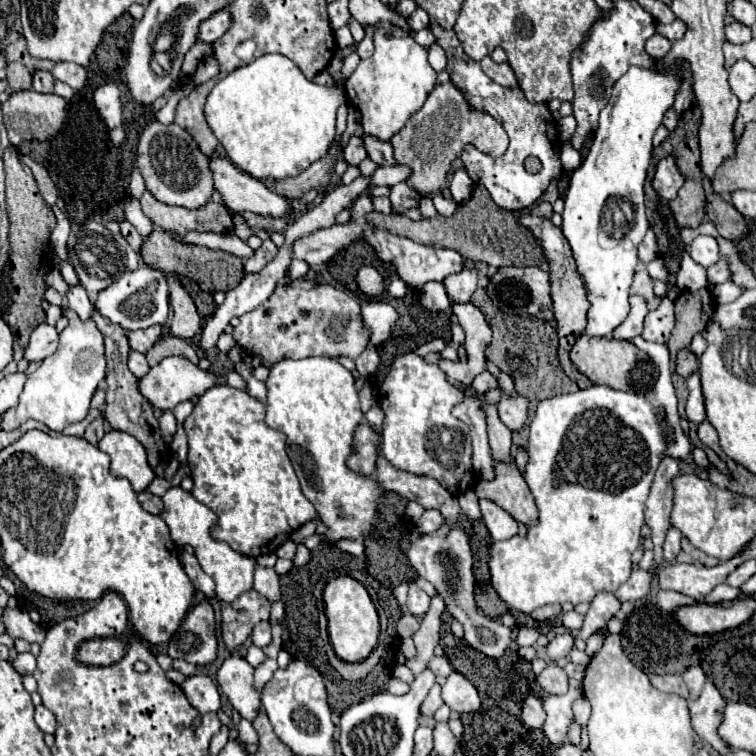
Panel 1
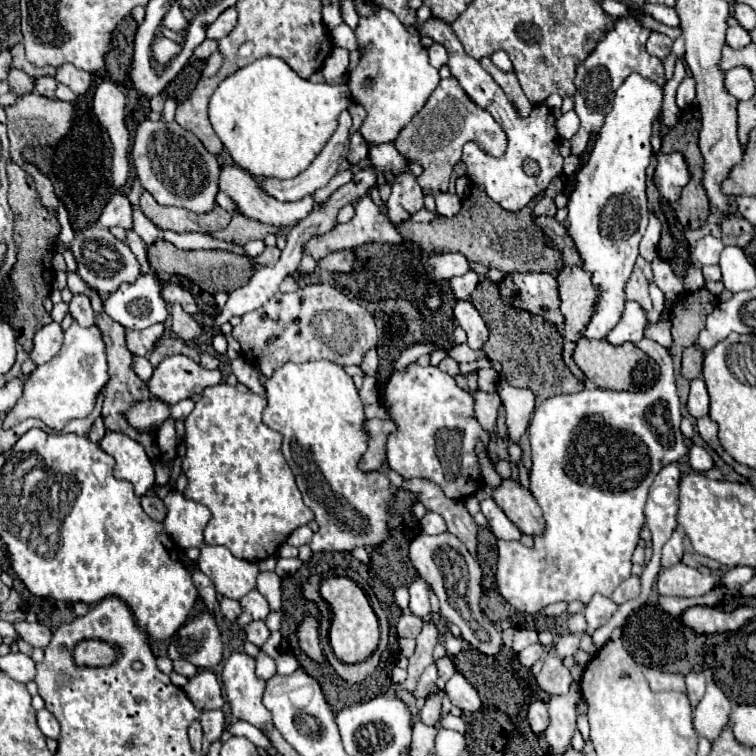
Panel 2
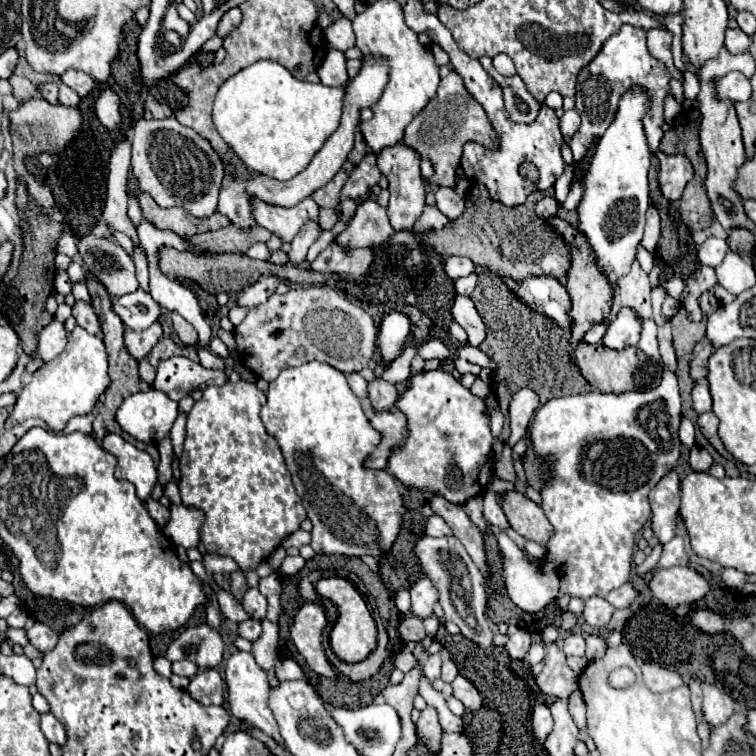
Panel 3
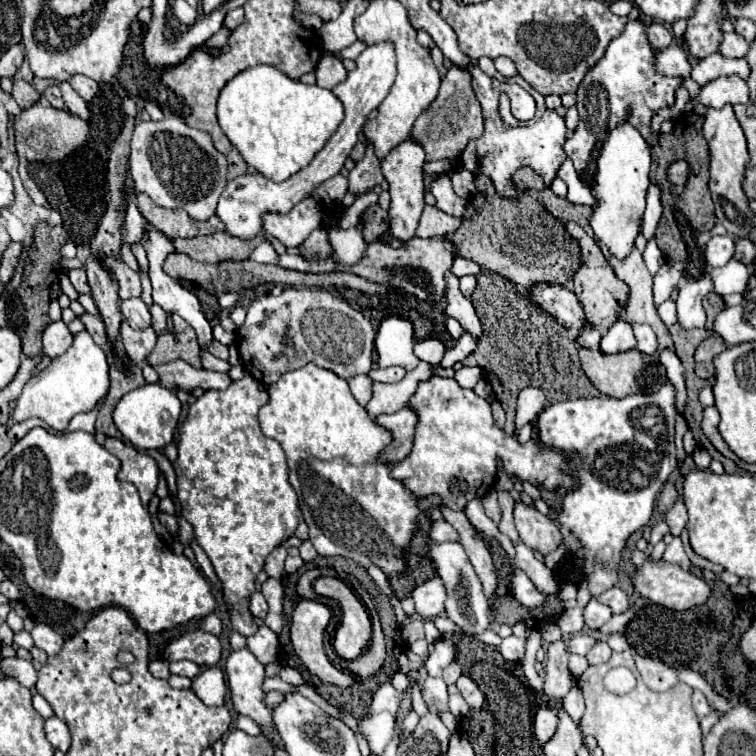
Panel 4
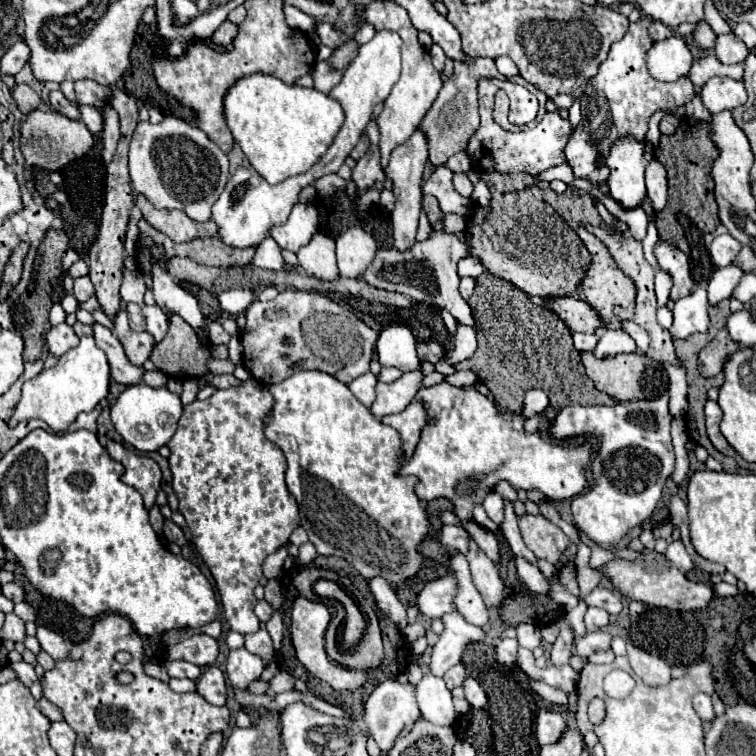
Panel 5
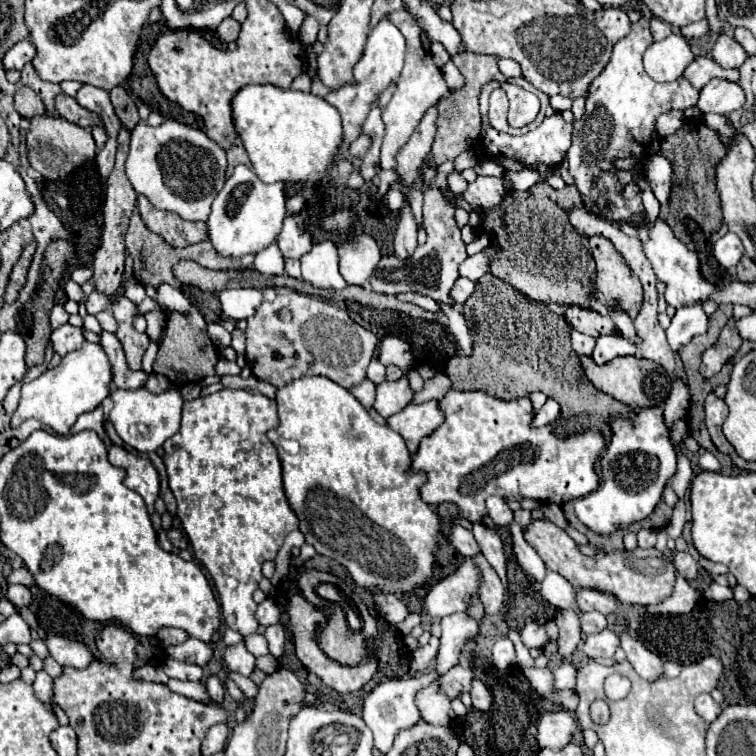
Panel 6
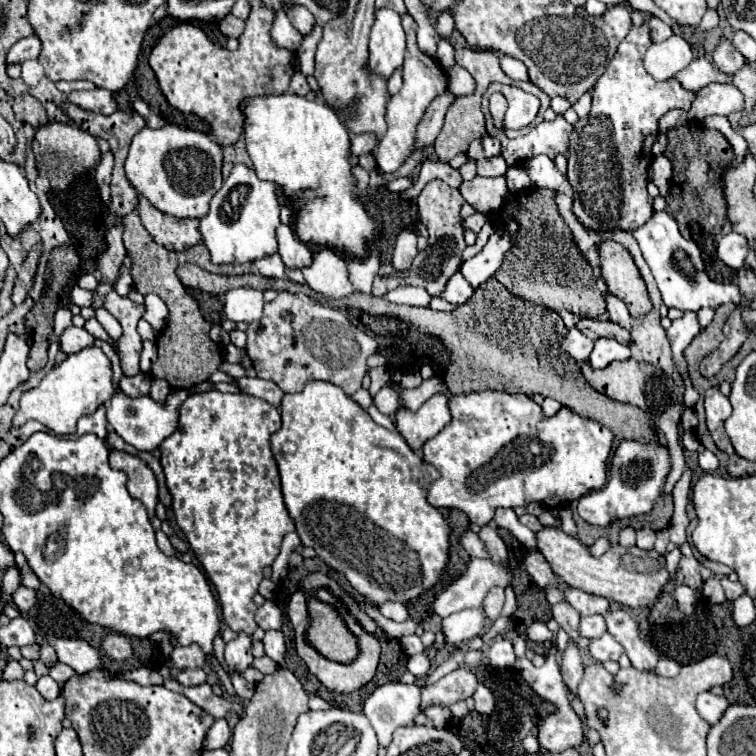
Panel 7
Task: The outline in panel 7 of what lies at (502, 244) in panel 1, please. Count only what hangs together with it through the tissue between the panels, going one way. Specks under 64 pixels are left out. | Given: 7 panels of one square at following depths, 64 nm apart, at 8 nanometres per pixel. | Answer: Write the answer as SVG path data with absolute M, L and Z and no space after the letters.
M534 188L534 192L518 194L500 208L498 220L504 224L512 218L520 222L514 234L514 246L506 254L504 264L496 272L496 280L504 284L514 296L540 304L548 310L572 312L578 318L608 318L606 302L594 284L594 276L586 264L586 258L574 246L572 236L564 220L560 218L550 190Z

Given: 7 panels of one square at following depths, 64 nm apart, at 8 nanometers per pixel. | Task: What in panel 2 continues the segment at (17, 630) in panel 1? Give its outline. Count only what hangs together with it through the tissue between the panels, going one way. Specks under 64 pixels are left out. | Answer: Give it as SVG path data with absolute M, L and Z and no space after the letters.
M20 622L20 624L14 624L16 630L20 632L20 636L32 644L34 648L46 648L52 640L52 632L40 624L40 622L34 622L34 624L28 624L28 622Z

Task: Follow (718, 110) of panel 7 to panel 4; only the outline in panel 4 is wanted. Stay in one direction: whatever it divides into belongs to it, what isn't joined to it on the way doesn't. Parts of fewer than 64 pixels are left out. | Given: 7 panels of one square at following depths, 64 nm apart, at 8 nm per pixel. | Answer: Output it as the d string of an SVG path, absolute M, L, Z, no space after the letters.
M720 76L706 86L702 86L702 92L698 96L698 102L710 106L710 108L722 108L724 104L736 106L748 102L748 86L738 76Z

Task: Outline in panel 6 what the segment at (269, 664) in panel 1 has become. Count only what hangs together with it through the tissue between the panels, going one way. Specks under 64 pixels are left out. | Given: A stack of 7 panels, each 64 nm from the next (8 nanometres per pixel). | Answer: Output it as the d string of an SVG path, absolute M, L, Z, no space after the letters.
M250 634L244 640L246 640L246 648L254 656L266 656L268 654L268 642L266 642L266 638L262 634Z

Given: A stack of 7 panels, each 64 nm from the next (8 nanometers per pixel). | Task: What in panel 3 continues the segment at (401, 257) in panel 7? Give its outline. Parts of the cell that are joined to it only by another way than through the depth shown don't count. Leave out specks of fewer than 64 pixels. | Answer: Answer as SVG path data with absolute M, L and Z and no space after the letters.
M396 144L390 148L384 148L378 154L378 168L388 178L388 190L390 190L390 204L388 204L388 218L396 232L412 232L416 220L422 214L424 208L424 178L420 174L420 154L414 148L408 148L406 144Z

